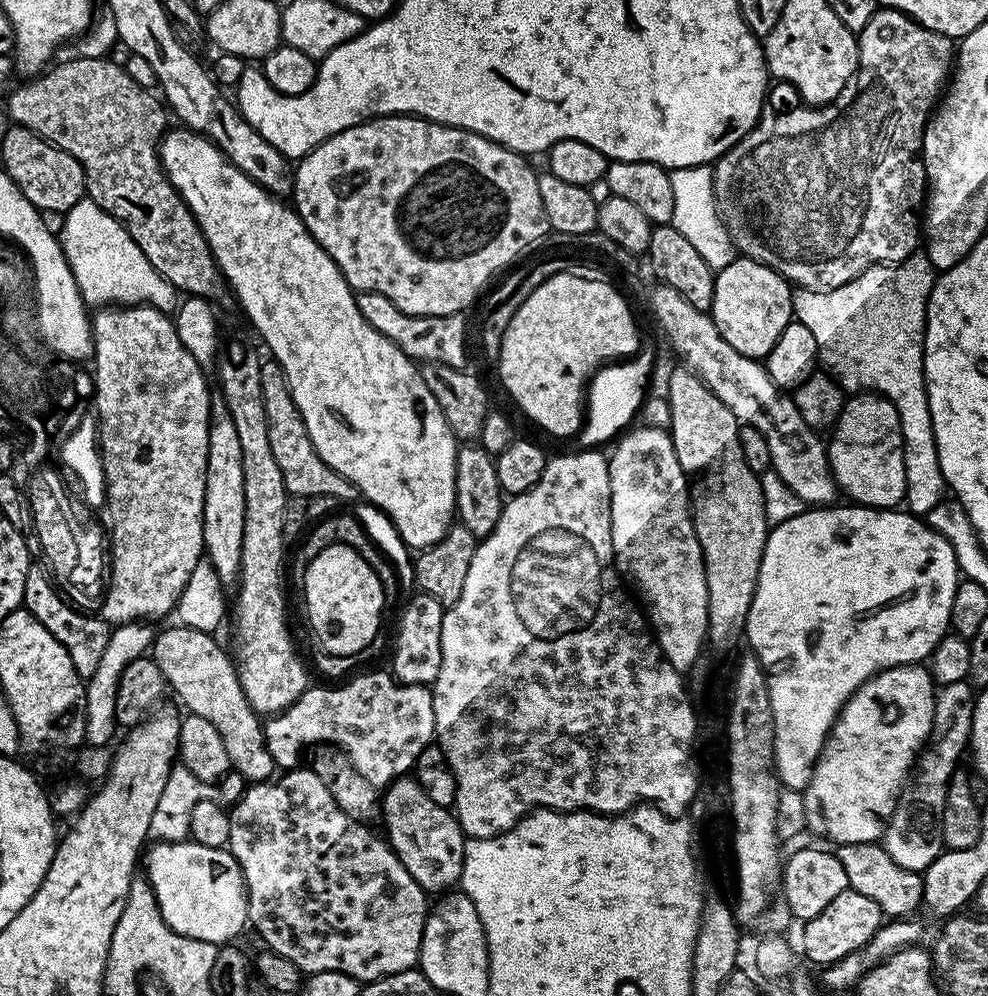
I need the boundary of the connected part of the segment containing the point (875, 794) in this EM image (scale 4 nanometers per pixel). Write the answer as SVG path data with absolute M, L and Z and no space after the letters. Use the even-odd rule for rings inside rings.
M903 664L871 676L844 704L828 741L816 759L808 787L803 789L807 831L833 840L833 845L870 844L879 841L894 814L896 801L932 734L938 688L927 667Z

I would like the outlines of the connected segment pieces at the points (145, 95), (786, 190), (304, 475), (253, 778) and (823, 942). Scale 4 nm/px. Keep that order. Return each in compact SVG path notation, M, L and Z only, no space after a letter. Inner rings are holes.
M77 55L75 59L68 60L57 68L49 67L35 78L29 79L32 80L29 84L14 89L9 94L6 105L9 121L13 125L37 132L44 140L69 152L80 163L84 171L86 196L129 232L130 238L149 259L150 266L166 282L172 284L177 293L201 296L217 305L226 303L230 300L230 289L220 273L214 254L194 214L176 193L176 187L168 181L168 175L160 165L160 142L164 139L169 127L168 120L170 121L165 105L159 99L156 101L149 89L138 86L138 82L134 82L134 78L126 74L124 66L115 65L112 59L81 55Z
M878 10L870 22L858 33L860 45L860 65L848 85L828 104L819 106L799 106L789 112L771 112L760 114L760 121L743 136L726 154L715 161L712 168L712 189L716 195L716 207L728 227L728 235L737 253L750 260L761 260L779 272L785 280L796 288L813 288L815 292L825 292L838 286L846 286L858 274L872 268L875 264L900 264L913 255L922 244L922 209L926 204L926 177L924 175L924 127L932 115L946 88L946 81L954 68L954 41L948 36L924 28L903 12ZM768 231L768 236L776 244L767 244L760 232Z
M268 358L260 365L262 370L262 402L266 406L266 430L270 434L270 451L274 453L274 462L278 462L278 470L282 470L282 482L286 486L289 497L329 496L332 500L357 499L356 487L345 476L338 474L314 450L300 417L300 411L294 406L292 396L288 392L288 384L284 380L284 372L278 361Z
M174 624L153 639L152 657L165 679L165 683L176 692L189 713L198 715L200 718L210 720L216 726L228 752L230 765L237 771L245 781L249 783L265 783L269 781L276 772L273 755L265 742L264 727L259 715L253 710L252 704L246 698L242 690L239 671L231 655L214 640L211 633L206 633L181 624Z
M848 888L822 914L814 914L814 918L803 921L804 956L812 964L827 966L849 956L851 952L864 949L872 941L873 934L882 926L882 913L878 902L870 902L866 894L858 894Z

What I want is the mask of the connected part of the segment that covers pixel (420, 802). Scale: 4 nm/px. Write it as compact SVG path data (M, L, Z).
M411 775L401 776L383 789L383 824L386 839L395 850L396 857L424 893L444 894L459 885L464 869L464 831L460 829L455 815L449 809L438 806L438 802L434 802L434 798L430 798L430 794L426 794Z

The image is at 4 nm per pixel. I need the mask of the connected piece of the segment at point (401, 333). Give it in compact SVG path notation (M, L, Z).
M356 292L356 305L358 310L362 310L362 318L366 318L366 322L370 322L374 330L378 330L378 334L394 342L398 350L408 355L409 360L424 364L445 364L455 368L465 367L464 359L468 356L468 324L461 313L411 316L398 310L398 306L394 306L394 302L386 298L386 294L377 292Z

